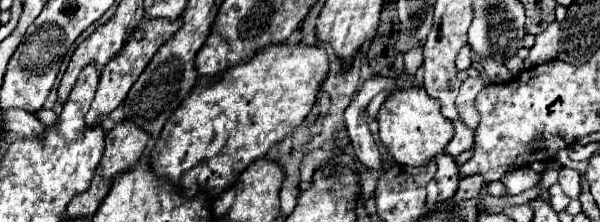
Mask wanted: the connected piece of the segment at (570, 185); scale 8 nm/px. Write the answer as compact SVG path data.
M564 167L564 169L560 171L558 183L560 183L560 187L564 189L564 193L566 193L570 199L578 199L580 189L582 189L580 181L582 181L582 173L580 173L580 171L574 171L574 169L568 169L568 167Z

